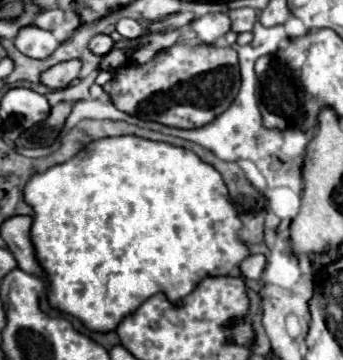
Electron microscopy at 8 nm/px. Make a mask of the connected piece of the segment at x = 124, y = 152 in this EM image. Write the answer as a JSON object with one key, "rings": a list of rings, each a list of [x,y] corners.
{"rings":[[[117,136],[117,138],[95,140],[87,148],[83,148],[75,158],[71,158],[69,162],[57,164],[41,174],[35,174],[25,186],[25,200],[35,210],[33,226],[31,226],[31,242],[35,248],[35,258],[39,262],[45,278],[49,280],[49,294],[47,294],[49,304],[55,310],[63,310],[63,314],[77,314],[81,324],[85,328],[89,328],[91,332],[117,330],[117,326],[121,324],[123,318],[131,316],[143,304],[143,300],[149,300],[151,296],[155,296],[159,292],[163,292],[171,300],[171,304],[181,304],[181,300],[185,296],[189,296],[203,278],[227,276],[243,258],[249,256],[247,246],[237,236],[237,232],[241,228],[241,220],[237,216],[235,206],[231,204],[231,200],[227,196],[229,194],[227,194],[221,174],[213,166],[201,162],[191,150],[175,148],[175,146],[163,144],[163,142],[151,142],[151,140],[137,138],[137,136]]]}

